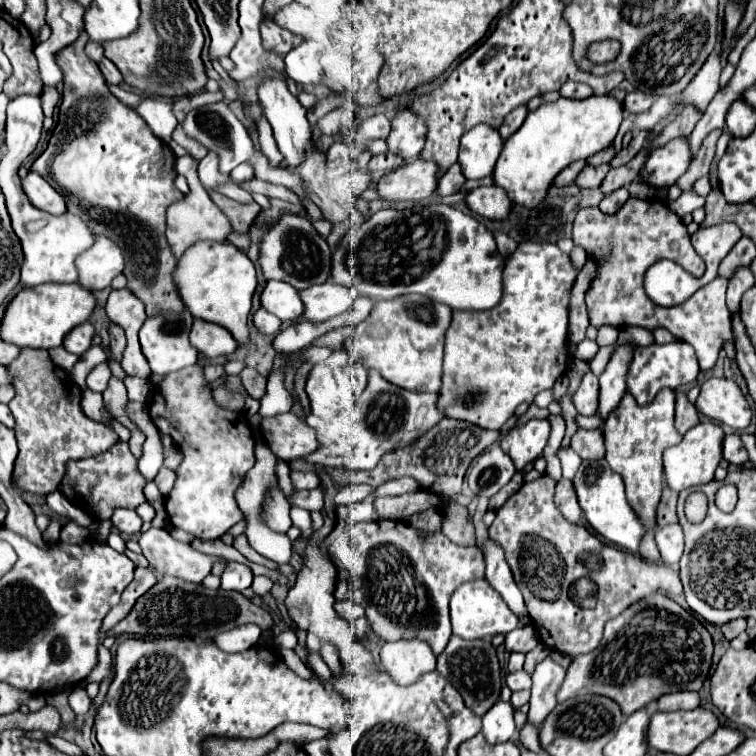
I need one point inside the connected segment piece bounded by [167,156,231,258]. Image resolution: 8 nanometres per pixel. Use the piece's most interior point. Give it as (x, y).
(196, 217)

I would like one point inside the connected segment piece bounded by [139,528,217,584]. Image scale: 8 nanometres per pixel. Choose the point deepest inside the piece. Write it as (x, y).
(165, 555)

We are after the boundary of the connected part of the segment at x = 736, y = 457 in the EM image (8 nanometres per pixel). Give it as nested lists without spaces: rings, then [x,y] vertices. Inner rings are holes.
[[[737,434],[725,436],[725,440],[723,440],[723,458],[729,464],[735,464],[739,468],[743,468],[749,462],[747,450],[743,448],[743,442],[741,442],[741,438]]]

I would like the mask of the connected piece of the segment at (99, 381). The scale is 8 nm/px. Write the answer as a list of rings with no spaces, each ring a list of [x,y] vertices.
[[[99,364],[99,366],[87,376],[87,388],[95,390],[95,392],[105,392],[109,378],[111,378],[111,372],[109,372],[107,364]]]

